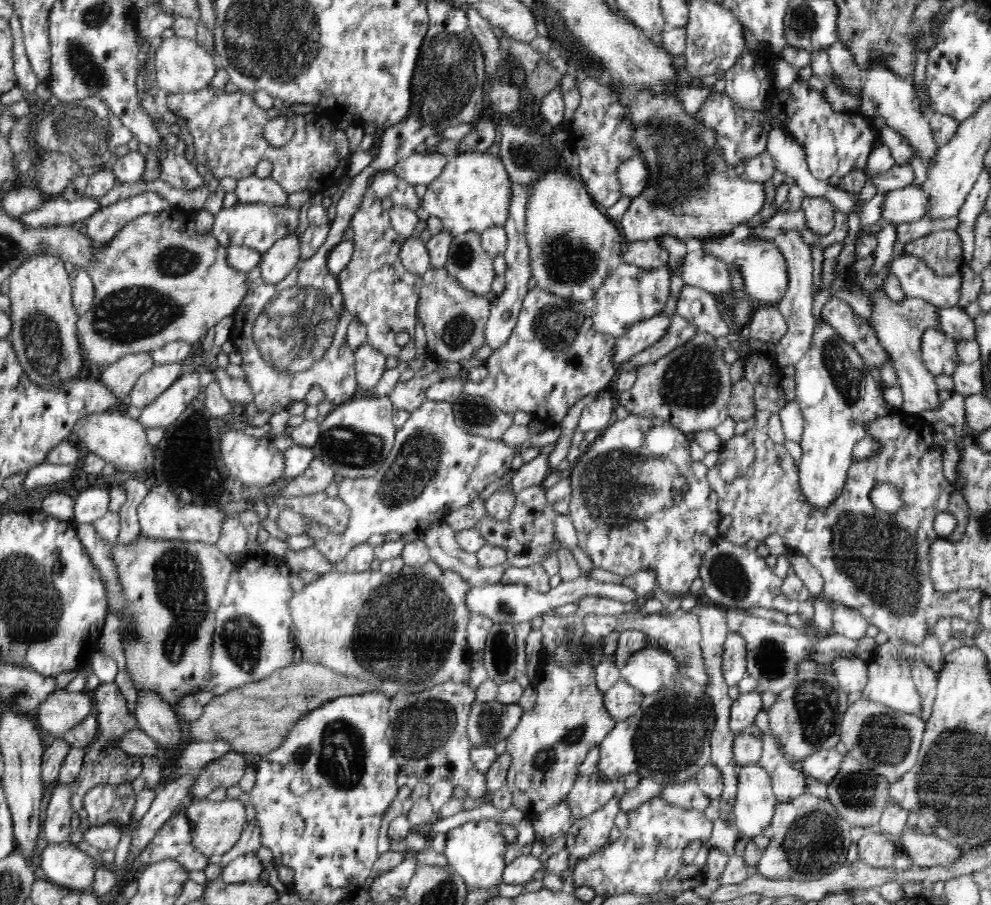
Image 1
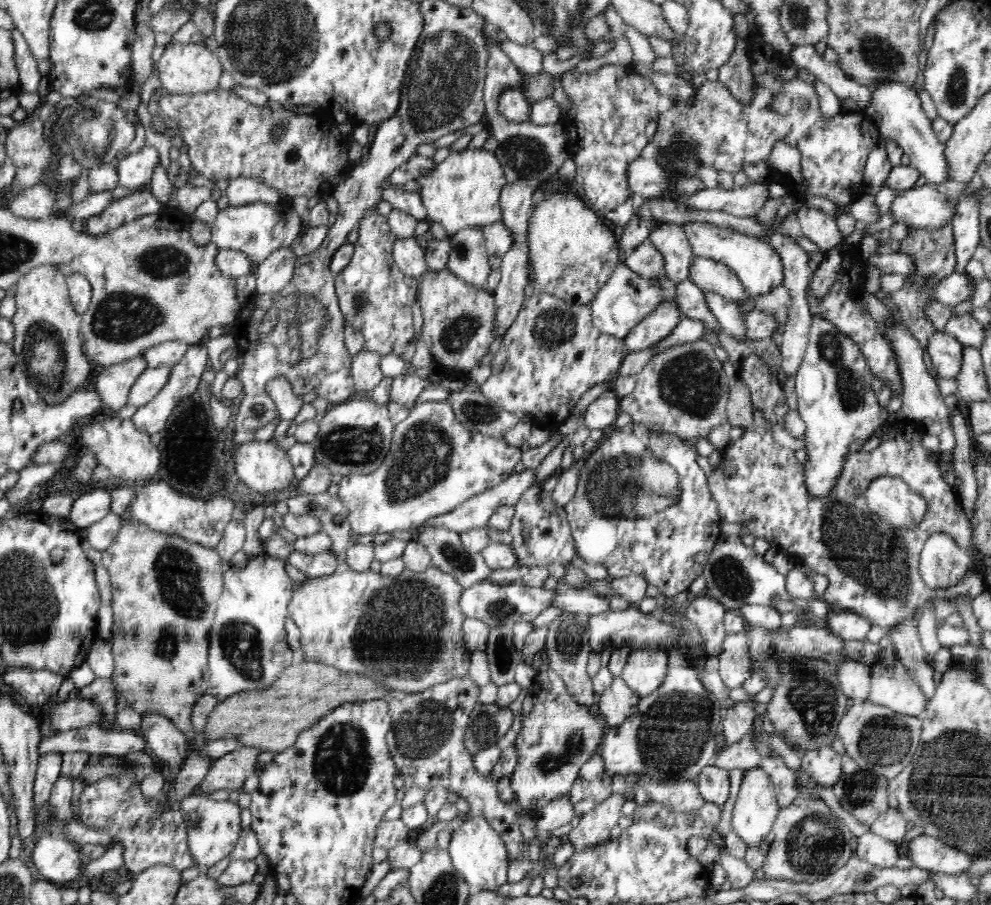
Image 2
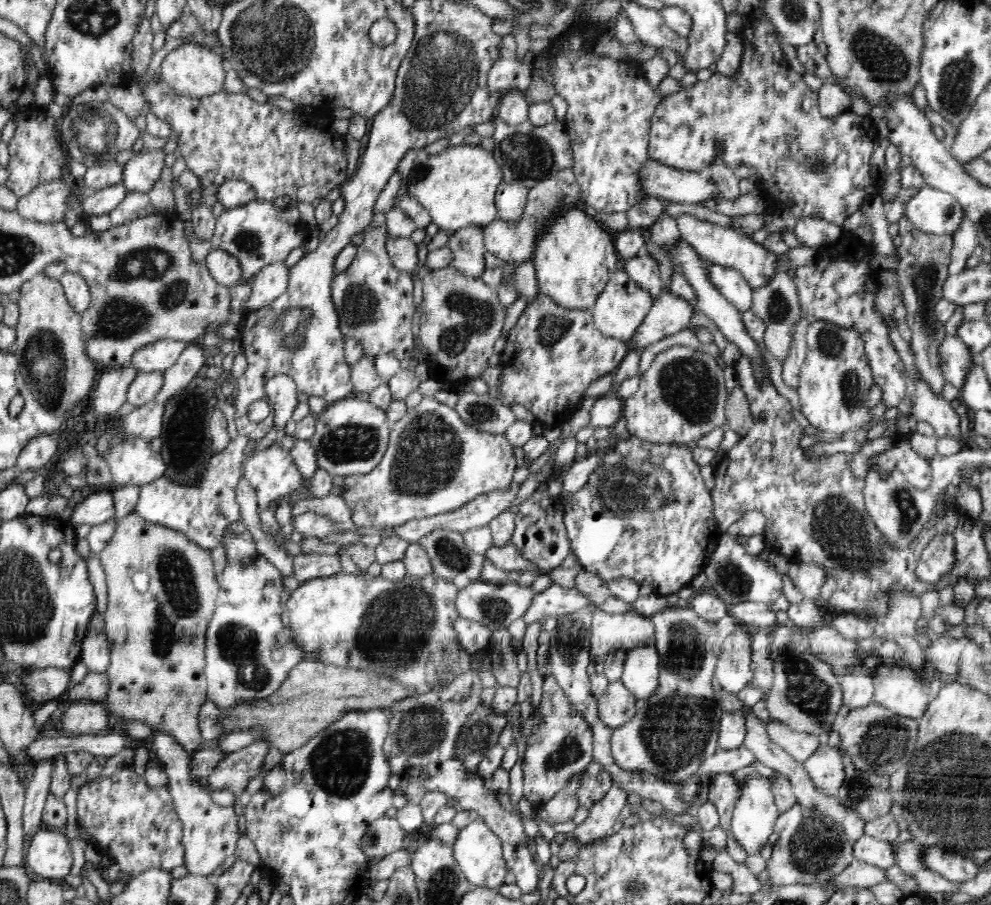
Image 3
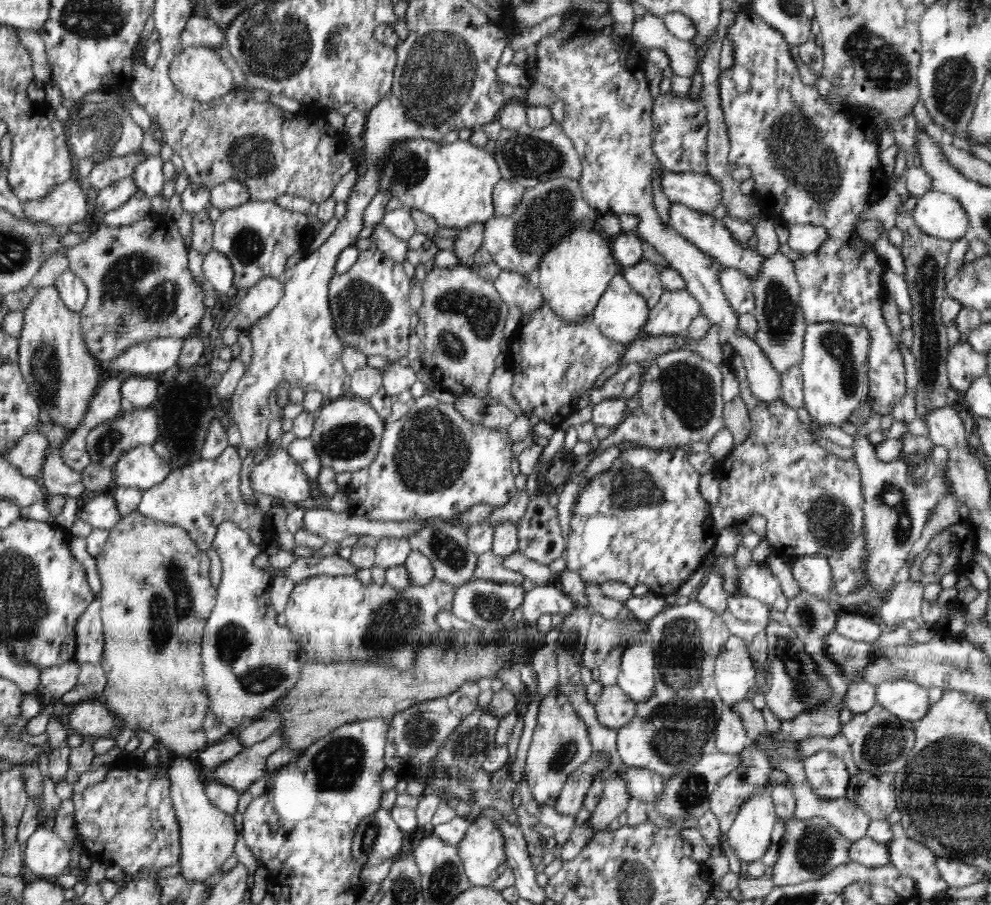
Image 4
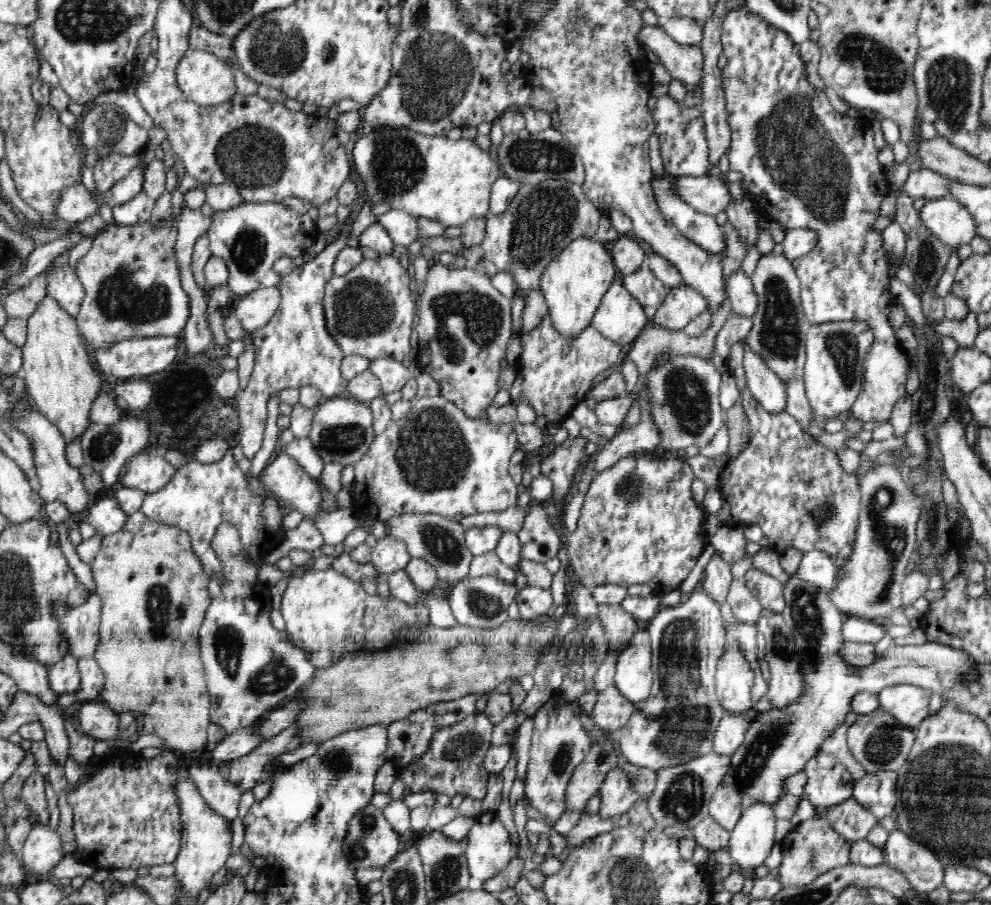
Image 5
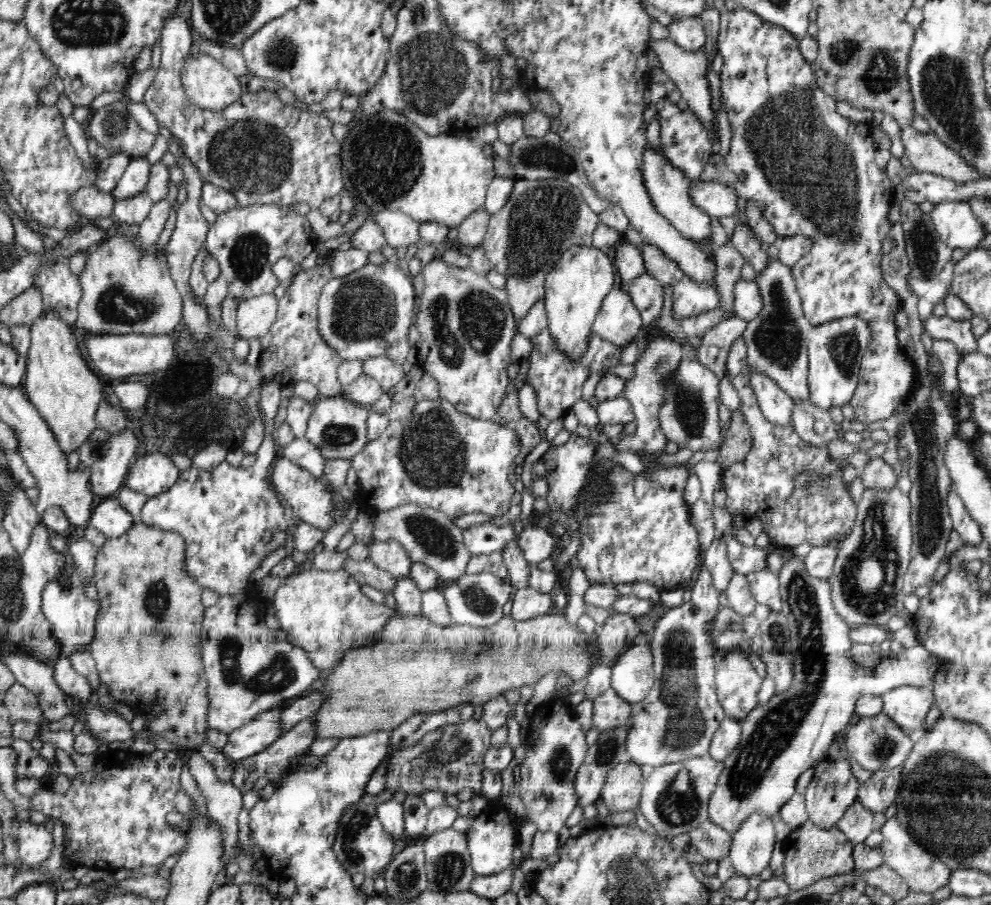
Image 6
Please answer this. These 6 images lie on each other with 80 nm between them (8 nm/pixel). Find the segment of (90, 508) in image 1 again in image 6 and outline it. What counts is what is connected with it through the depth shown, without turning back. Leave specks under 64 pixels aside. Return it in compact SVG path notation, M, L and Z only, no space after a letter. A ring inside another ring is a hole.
M112 496L97 505L90 516L89 524L107 538L118 538L132 528L135 519L120 501Z

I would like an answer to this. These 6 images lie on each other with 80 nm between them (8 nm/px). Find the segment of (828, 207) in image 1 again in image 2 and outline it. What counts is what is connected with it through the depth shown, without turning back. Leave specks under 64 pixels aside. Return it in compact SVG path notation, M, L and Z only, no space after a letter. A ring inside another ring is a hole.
M806 205L800 207L796 215L800 221L803 236L817 244L819 250L826 252L834 246L840 246L844 241L844 237L838 231L836 219L832 215Z

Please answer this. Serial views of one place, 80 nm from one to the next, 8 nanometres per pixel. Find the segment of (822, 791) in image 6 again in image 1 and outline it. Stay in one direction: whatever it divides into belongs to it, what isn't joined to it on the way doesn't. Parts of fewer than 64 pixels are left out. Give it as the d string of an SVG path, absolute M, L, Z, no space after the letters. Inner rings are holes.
M835 747L822 749L808 755L803 761L802 766L805 772L816 778L821 783L830 785L834 776L838 774L843 756L836 751Z

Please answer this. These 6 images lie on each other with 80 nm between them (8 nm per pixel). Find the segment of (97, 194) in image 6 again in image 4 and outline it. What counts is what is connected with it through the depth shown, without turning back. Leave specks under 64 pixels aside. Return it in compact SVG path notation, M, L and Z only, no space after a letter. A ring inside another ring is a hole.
M66 180L54 186L44 198L21 202L22 211L34 221L47 222L56 228L82 223L90 214L87 192L81 180Z

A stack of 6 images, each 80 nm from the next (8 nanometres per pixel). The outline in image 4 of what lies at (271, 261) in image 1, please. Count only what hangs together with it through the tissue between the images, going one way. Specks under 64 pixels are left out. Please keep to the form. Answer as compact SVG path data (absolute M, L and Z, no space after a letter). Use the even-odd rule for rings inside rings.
M262 278L249 288L236 310L235 325L241 330L254 327L262 318L269 315L283 295L283 283L278 278Z

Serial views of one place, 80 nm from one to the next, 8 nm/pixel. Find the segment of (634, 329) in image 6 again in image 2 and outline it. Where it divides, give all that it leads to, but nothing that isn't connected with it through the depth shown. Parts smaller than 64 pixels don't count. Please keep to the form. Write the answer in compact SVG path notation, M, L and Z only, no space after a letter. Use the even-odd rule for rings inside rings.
M619 263L614 272L610 274L608 282L600 288L597 292L594 300L592 300L589 308L591 309L591 318L593 321L593 326L598 331L601 331L603 334L618 338L626 339L626 336L644 319L650 312L654 312L660 304L662 304L662 299L658 295L658 284L659 278L662 276L662 273L656 278L656 280L646 280L641 276L638 276L635 272L632 272L624 263Z

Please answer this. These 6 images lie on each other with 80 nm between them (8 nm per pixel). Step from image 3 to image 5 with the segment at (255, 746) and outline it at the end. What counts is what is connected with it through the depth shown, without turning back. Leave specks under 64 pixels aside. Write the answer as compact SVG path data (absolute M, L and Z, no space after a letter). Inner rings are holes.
M294 724L262 742L246 756L233 761L223 761L217 767L222 777L244 793L256 787L262 780L262 772L268 764L273 764L272 770L278 771L281 765L276 758L301 745L302 737L298 735L298 725Z

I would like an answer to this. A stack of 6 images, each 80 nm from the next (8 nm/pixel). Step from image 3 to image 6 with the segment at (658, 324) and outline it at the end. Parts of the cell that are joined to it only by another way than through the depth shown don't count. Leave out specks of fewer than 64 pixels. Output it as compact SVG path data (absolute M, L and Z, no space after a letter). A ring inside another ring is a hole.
M684 275L673 286L673 313L682 322L682 318L699 316L719 308L720 295L716 285L698 283Z

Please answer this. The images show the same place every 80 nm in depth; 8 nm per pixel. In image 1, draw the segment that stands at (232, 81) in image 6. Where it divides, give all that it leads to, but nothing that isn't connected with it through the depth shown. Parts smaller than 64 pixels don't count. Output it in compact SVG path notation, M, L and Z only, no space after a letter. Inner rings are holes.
M173 35L162 40L155 52L155 70L158 93L153 93L156 111L161 116L169 111L167 104L169 95L180 95L181 92L201 91L210 87L216 74L214 56L209 54L194 39Z

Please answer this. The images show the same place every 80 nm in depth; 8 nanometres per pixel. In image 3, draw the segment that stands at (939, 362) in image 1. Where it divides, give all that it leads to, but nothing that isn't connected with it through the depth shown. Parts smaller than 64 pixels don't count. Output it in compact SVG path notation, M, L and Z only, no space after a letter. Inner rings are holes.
M946 334L940 346L943 376L957 389L962 389L973 368L973 353L958 337Z

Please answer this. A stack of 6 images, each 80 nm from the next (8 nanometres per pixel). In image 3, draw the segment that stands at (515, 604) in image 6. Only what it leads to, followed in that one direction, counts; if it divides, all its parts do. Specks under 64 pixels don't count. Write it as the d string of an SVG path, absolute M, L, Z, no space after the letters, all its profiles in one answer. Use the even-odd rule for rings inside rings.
M553 583L550 588L546 588L534 596L523 619L529 625L536 620L551 616L579 613L591 615L597 609L598 606L586 598L580 590L566 589L564 586Z

